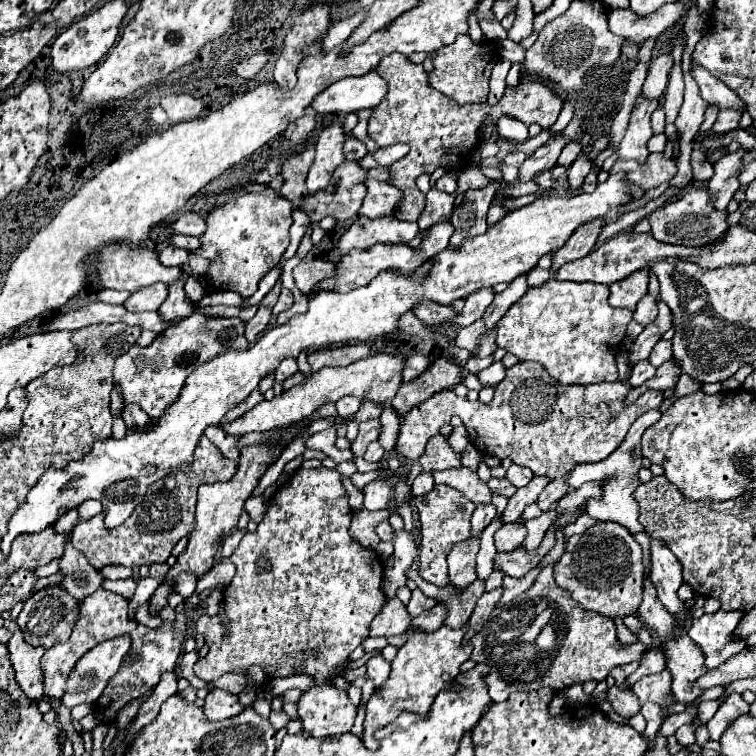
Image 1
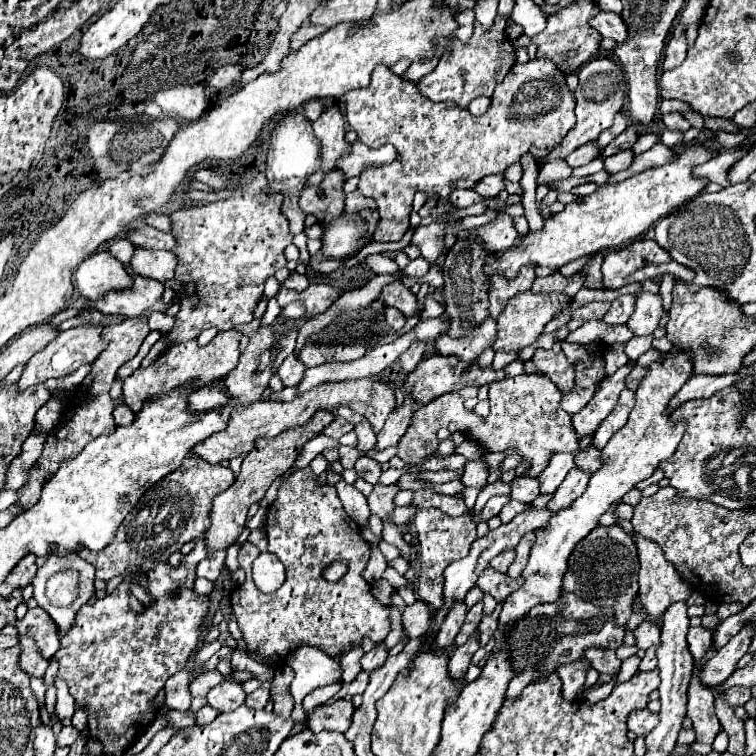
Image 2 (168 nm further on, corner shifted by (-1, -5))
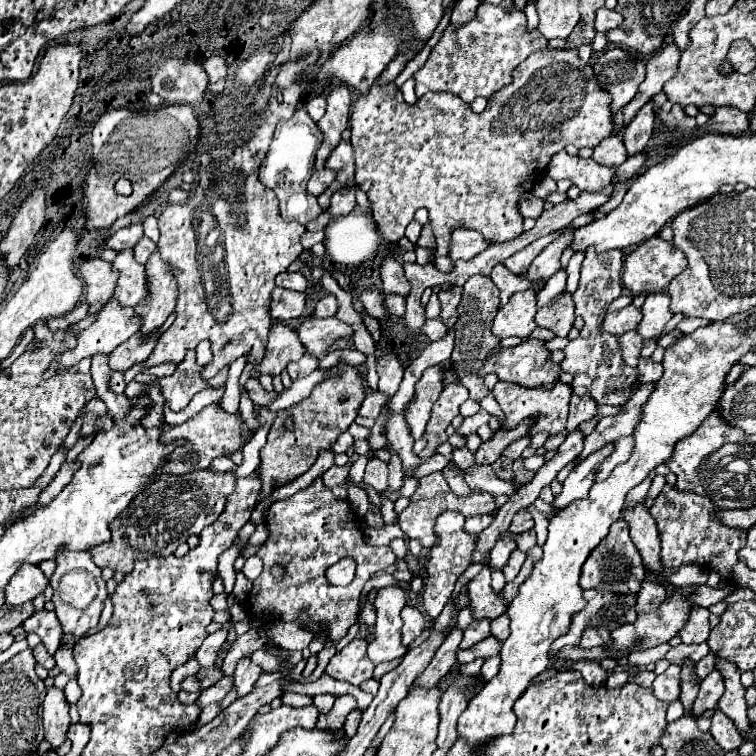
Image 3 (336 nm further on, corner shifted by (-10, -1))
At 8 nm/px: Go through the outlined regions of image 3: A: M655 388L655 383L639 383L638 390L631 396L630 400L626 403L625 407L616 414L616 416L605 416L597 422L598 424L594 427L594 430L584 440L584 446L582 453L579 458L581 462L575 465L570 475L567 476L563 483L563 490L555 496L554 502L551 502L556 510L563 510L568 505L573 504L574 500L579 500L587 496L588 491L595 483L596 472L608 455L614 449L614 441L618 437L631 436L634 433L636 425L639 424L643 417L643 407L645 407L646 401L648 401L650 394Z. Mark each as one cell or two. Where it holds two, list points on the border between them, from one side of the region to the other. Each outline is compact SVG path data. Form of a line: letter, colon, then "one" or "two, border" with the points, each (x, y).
A: two, border (612, 443), (610, 441), (605, 443), (581, 460)

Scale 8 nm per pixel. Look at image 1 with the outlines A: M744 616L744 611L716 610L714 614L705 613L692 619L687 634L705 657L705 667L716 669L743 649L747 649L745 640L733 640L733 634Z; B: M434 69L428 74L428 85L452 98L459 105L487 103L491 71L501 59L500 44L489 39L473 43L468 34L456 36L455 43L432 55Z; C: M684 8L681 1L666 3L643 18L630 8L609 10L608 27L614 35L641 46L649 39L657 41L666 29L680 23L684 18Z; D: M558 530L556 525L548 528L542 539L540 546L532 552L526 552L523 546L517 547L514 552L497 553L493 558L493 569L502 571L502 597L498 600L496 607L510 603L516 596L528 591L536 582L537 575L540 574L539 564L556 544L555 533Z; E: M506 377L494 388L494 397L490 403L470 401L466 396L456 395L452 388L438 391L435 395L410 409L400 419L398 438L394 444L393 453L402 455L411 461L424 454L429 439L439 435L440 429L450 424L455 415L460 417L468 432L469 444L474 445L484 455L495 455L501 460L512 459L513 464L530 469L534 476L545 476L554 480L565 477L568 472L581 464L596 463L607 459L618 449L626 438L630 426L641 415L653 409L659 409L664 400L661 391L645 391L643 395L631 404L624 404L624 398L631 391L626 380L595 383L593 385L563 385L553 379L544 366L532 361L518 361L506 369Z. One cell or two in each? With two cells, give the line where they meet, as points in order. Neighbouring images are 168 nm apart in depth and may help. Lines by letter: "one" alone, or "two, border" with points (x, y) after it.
A: one
B: one
C: one
D: two, border (538, 566), (534, 566), (517, 578), (504, 576)
E: one

